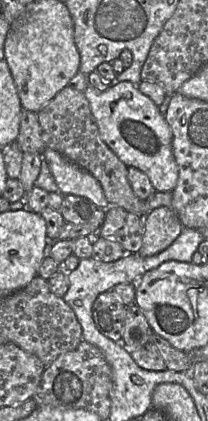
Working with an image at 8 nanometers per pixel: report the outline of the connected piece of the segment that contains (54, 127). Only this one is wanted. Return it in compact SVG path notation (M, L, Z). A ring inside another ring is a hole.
M69 86L64 87L46 106L38 111L38 118L45 149L59 152L67 160L94 176L101 184L110 204L141 216L145 216L149 212L145 200L139 199L131 188L127 178L128 167L101 139L96 120L84 92Z

